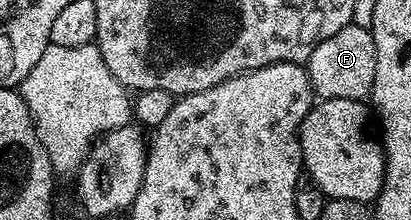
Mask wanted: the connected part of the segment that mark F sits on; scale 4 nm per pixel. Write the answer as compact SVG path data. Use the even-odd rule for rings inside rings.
M354 25L333 33L308 57L307 76L311 90L319 99L366 100L373 89L373 77L377 73L377 53L370 30Z

